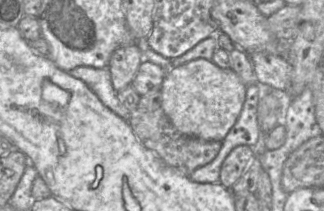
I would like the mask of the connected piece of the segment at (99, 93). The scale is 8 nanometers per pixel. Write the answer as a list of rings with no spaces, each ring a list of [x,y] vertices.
[[[79,66],[69,71],[69,74],[85,82],[107,108],[127,122],[129,121],[130,111],[118,100],[108,67]]]

